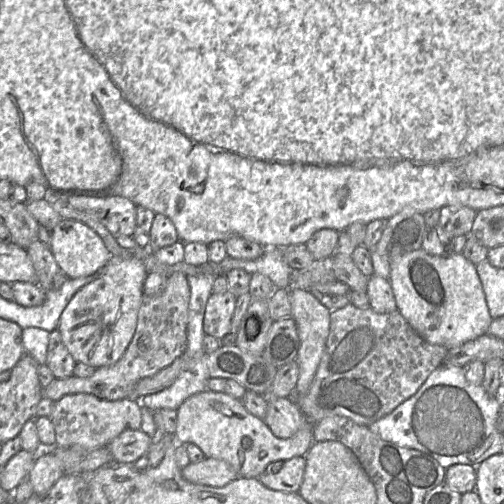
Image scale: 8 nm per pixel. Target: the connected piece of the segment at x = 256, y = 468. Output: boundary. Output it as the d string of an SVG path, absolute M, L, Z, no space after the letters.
M205 390L188 397L176 410L178 424L175 434L166 435L165 443L159 436L148 450L150 467L157 467L164 458L168 444L196 444L207 458L218 458L229 463L243 478L258 478L275 461L305 456L313 441L313 422L308 420L297 433L287 439L277 438L264 420L252 415L242 401L225 392Z

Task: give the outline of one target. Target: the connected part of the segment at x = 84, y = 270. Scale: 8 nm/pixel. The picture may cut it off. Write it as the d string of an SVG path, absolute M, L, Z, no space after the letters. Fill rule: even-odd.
M62 219L51 231L50 250L68 278L101 271L112 255L90 227L77 220Z

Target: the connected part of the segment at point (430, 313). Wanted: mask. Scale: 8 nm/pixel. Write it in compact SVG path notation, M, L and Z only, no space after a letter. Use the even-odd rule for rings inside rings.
M422 248L404 253L389 261L391 284L398 311L425 341L447 349L461 346L488 332L493 320L476 266L462 253L431 255Z

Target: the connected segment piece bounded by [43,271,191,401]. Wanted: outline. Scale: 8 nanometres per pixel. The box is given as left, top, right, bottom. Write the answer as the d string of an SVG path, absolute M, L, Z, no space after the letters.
M180 271L170 274L159 294L143 294L135 333L125 353L116 363L96 368L93 375L86 378L74 375L64 379L55 378L43 388L43 397L57 401L69 394L88 393L110 401L131 398L139 380L154 375L184 353L187 347L190 296L186 275Z

